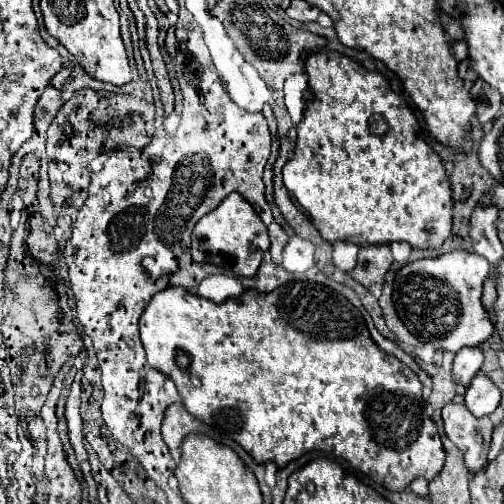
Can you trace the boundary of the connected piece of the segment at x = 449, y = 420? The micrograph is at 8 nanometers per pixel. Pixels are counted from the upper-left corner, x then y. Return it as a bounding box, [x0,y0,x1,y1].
[442,404,494,474]

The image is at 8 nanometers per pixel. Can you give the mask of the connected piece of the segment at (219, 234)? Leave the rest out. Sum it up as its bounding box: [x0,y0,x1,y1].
[192,192,270,276]

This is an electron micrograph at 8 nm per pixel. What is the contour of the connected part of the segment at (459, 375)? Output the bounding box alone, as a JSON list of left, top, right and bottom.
[454,348,484,386]

